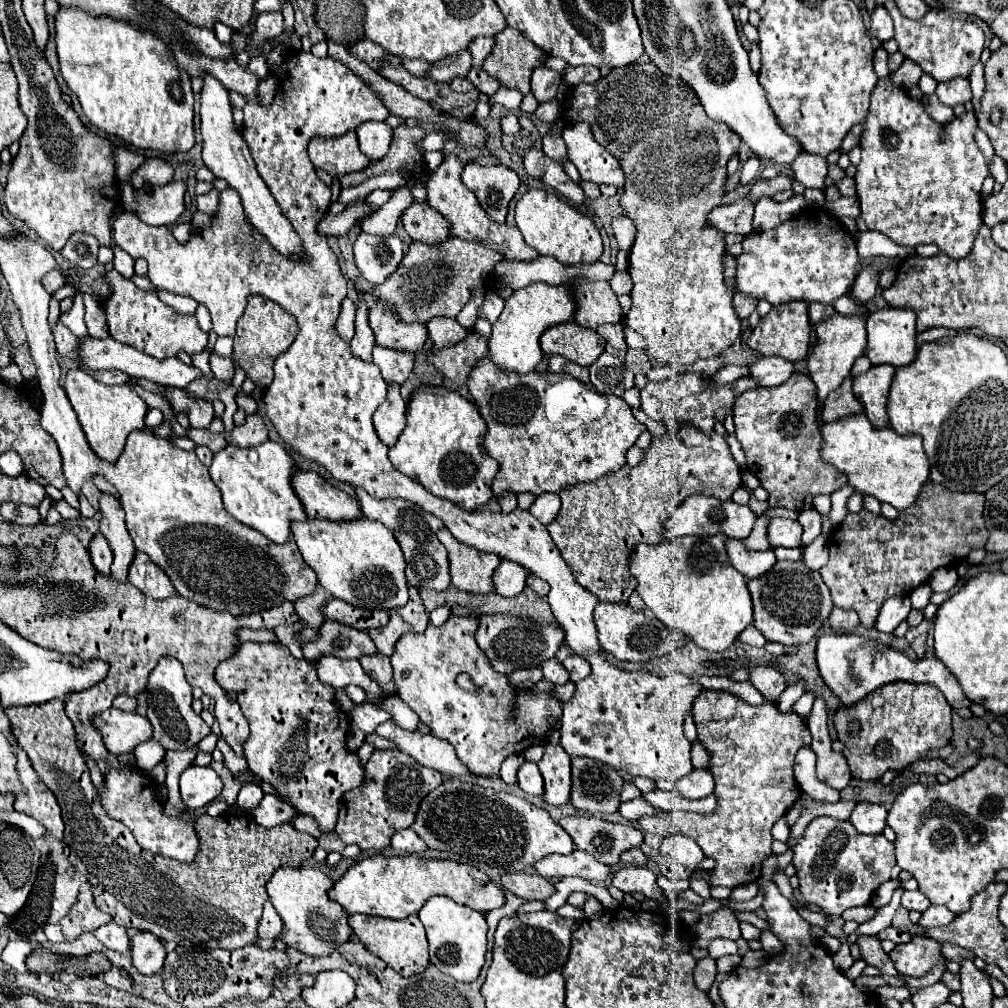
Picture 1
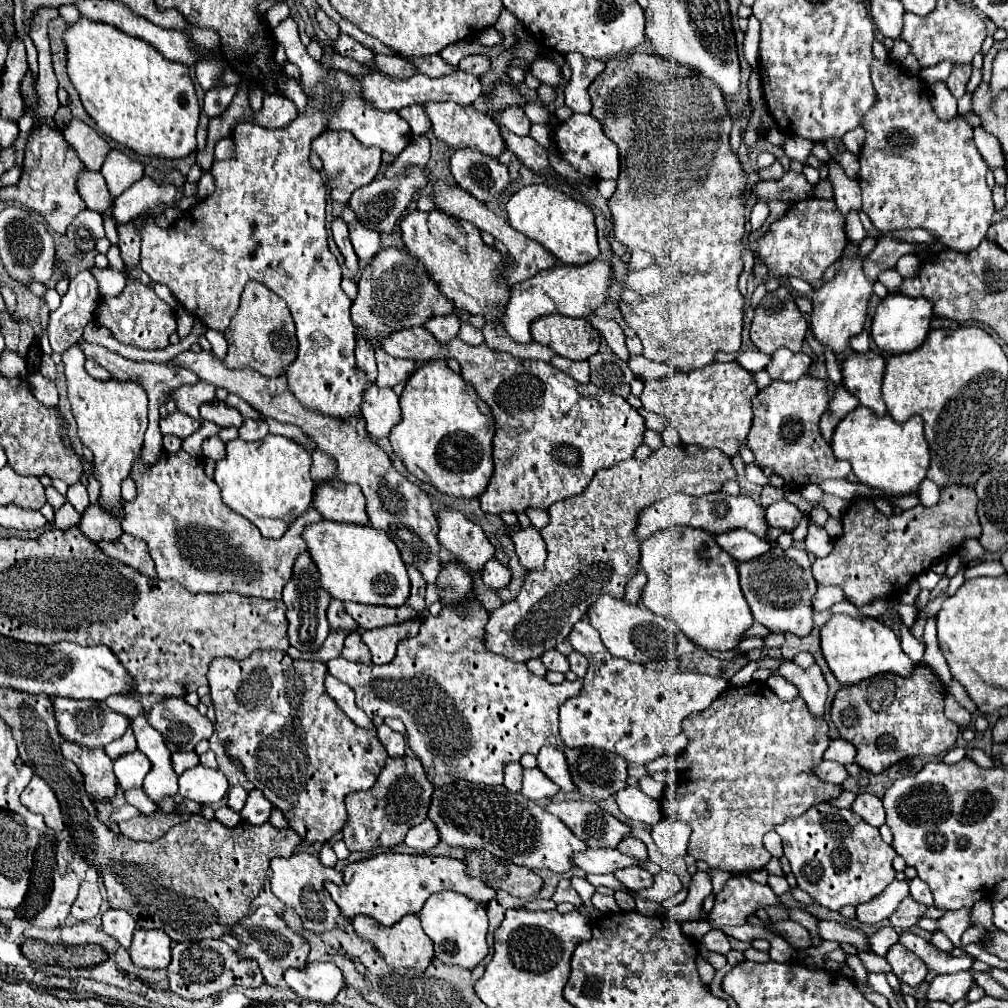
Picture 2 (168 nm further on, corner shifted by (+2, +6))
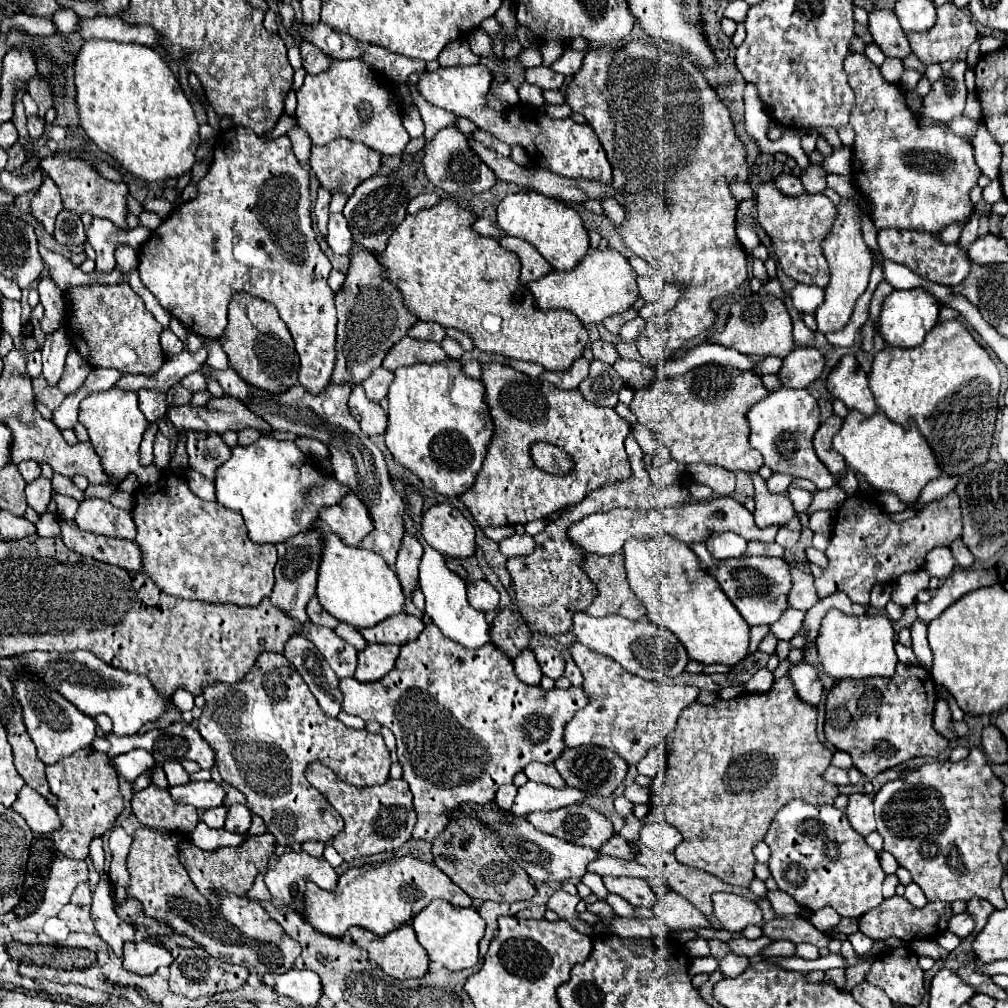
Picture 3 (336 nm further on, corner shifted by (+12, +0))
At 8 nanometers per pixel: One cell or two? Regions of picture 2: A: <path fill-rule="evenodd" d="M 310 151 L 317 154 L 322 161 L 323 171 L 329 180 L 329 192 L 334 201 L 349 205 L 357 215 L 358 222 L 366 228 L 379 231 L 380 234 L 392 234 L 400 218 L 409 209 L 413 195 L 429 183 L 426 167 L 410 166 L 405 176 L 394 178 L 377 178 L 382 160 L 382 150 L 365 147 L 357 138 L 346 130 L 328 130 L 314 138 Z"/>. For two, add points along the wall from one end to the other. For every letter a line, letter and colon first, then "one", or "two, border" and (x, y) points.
A: two, border (374, 179), (359, 187), (348, 199), (348, 204)

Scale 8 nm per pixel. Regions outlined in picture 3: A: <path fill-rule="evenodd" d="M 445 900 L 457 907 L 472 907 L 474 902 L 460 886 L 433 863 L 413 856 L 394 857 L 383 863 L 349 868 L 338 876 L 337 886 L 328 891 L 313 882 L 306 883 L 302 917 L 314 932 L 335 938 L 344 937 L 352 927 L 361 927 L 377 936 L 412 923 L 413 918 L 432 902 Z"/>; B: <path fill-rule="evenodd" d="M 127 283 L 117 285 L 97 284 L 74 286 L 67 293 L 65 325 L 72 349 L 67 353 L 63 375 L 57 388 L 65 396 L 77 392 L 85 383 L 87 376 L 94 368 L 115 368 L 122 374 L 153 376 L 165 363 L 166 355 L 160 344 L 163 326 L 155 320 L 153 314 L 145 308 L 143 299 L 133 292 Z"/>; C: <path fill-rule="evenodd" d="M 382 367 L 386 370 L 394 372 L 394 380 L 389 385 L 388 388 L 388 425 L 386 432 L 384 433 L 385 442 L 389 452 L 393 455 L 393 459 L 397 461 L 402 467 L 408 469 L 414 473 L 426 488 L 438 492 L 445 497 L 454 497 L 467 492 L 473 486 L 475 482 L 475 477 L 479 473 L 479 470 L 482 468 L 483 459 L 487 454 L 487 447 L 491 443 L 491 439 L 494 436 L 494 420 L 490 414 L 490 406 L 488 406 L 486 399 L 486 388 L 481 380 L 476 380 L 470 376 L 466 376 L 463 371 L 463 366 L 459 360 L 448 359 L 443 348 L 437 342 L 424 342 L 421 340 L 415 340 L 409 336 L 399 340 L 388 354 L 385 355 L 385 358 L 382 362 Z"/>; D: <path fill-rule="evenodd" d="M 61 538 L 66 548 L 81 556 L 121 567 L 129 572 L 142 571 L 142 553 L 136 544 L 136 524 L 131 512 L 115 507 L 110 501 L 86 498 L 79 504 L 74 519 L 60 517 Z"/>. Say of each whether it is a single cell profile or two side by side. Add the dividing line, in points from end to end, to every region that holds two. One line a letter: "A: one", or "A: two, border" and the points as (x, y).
A: one
B: two, border (72, 349), (82, 358), (92, 366)
C: two, border (448, 359), (430, 363), (412, 363), (398, 367), (393, 371)
D: two, border (74, 519), (82, 529), (87, 531), (134, 541)

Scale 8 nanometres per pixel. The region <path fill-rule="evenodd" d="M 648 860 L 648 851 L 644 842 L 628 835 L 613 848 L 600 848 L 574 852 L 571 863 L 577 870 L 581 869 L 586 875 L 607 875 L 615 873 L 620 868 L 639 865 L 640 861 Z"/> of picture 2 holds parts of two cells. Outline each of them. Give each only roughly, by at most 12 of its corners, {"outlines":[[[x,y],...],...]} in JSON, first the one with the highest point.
{"outlines":[[[631,835],[616,850],[637,861],[648,860],[644,842]],[[613,848],[574,852],[586,875],[607,875],[640,861]]]}

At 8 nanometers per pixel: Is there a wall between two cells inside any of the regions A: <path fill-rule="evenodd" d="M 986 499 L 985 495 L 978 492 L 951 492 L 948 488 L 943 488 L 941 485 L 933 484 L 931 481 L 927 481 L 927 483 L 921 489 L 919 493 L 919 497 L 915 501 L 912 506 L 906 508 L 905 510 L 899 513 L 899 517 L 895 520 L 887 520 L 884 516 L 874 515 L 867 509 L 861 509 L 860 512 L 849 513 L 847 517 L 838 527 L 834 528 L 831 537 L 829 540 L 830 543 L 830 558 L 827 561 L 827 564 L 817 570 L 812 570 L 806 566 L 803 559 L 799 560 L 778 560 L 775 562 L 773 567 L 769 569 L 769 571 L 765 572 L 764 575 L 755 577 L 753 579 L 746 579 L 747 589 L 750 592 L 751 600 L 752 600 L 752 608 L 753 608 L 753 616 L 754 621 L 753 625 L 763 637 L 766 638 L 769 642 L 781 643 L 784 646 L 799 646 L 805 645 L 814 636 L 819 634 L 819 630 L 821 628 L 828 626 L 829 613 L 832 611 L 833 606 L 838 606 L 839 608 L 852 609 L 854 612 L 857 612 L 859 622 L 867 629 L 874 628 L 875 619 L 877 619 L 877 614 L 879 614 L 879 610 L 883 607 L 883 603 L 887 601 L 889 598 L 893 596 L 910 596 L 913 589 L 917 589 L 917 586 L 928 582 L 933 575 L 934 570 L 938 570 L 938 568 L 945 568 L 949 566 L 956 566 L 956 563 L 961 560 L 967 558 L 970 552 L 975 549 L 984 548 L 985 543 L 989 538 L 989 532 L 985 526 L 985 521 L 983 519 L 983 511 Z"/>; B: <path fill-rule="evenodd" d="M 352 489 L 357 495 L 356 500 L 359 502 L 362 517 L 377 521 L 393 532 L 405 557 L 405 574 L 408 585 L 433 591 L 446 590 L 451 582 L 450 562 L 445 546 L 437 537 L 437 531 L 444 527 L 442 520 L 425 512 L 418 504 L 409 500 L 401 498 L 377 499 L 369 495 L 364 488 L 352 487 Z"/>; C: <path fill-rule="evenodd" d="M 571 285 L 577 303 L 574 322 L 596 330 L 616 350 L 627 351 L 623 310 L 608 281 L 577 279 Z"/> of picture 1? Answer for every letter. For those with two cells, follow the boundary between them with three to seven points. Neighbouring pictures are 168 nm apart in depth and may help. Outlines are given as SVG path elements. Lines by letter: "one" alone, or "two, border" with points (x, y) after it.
A: two, border (818, 571), (828, 588), (829, 595), (834, 604)
B: one
C: two, border (622, 322), (601, 323), (596, 329)

